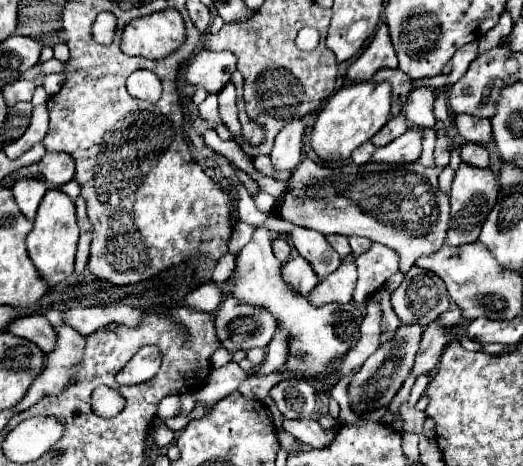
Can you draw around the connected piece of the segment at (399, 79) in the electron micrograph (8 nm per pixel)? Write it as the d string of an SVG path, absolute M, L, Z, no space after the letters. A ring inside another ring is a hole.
M382 68L374 74L376 82L390 80L392 82L392 92L394 92L394 102L392 102L392 114L398 114L402 110L400 98L406 98L412 90L412 80L400 70L400 68Z

